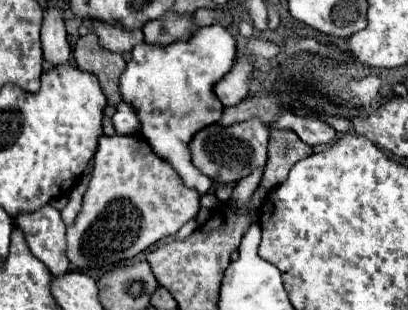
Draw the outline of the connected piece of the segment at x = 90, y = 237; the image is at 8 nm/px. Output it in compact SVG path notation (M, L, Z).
M112 135L100 137L100 145L94 157L94 167L90 173L90 185L84 195L82 211L78 213L76 221L68 225L66 239L68 239L68 259L72 267L86 269L86 267L112 267L124 259L130 259L150 245L160 241L162 237L174 235L182 225L196 217L200 209L200 193L190 189L182 183L180 175L174 167L160 159L148 141L140 135Z

